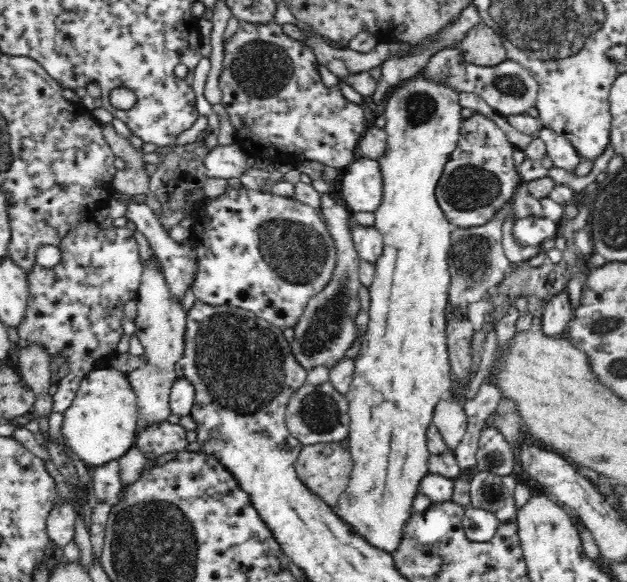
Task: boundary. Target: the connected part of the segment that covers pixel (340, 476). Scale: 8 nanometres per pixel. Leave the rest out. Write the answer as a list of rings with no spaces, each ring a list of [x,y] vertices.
[[[322,442],[304,445],[295,462],[295,472],[299,480],[316,494],[326,505],[334,508],[349,484],[353,470],[350,451],[339,442]]]

